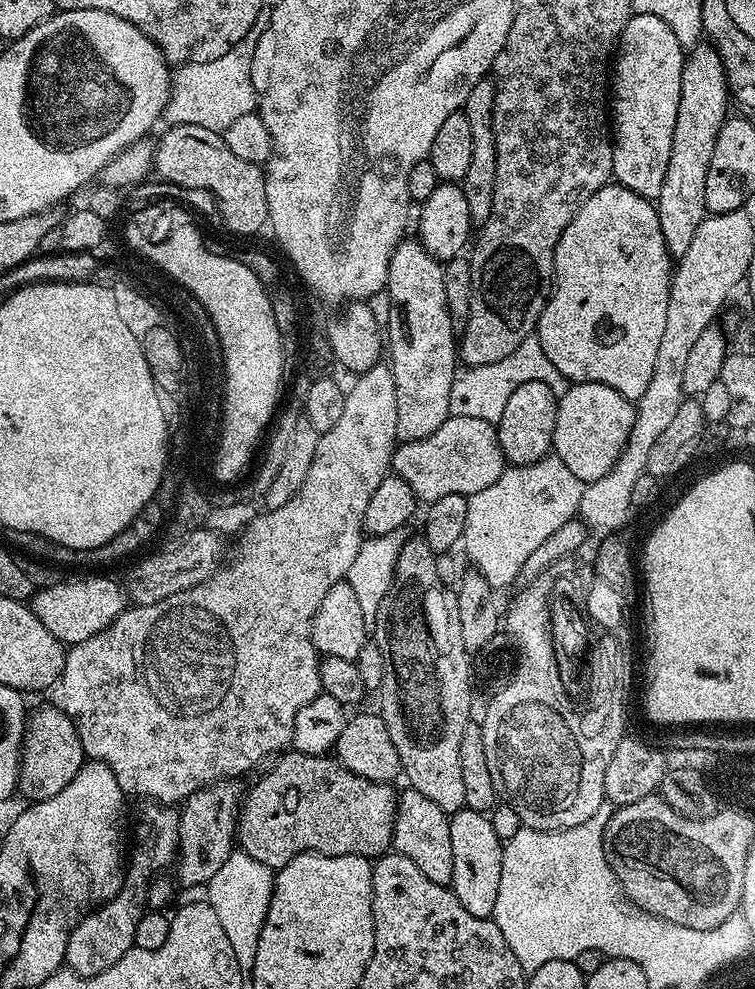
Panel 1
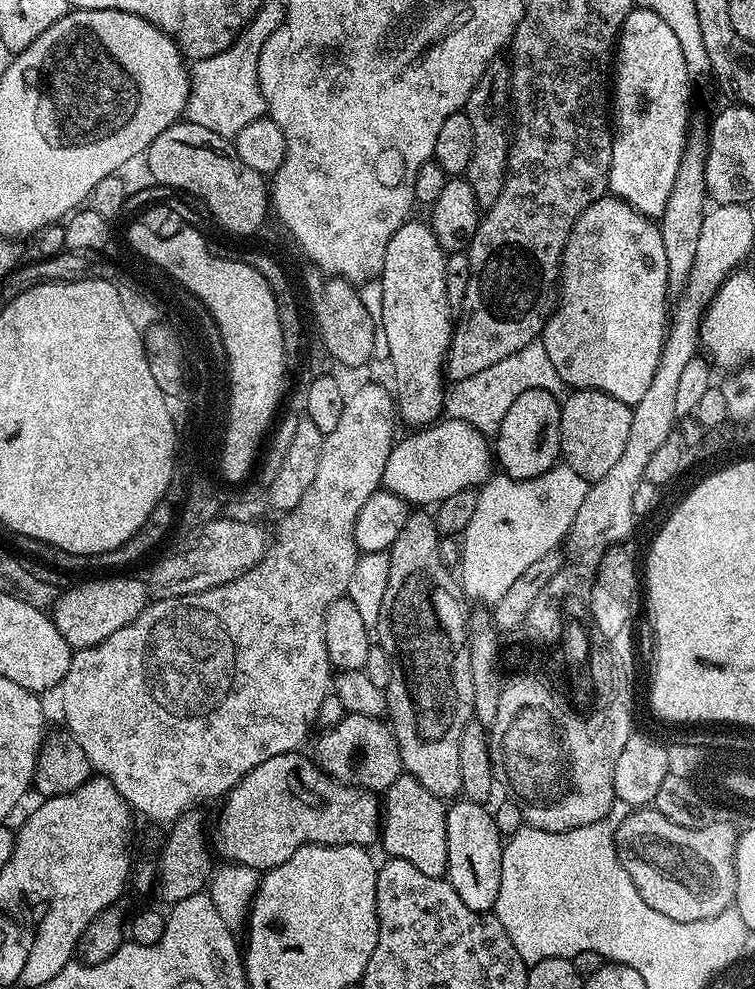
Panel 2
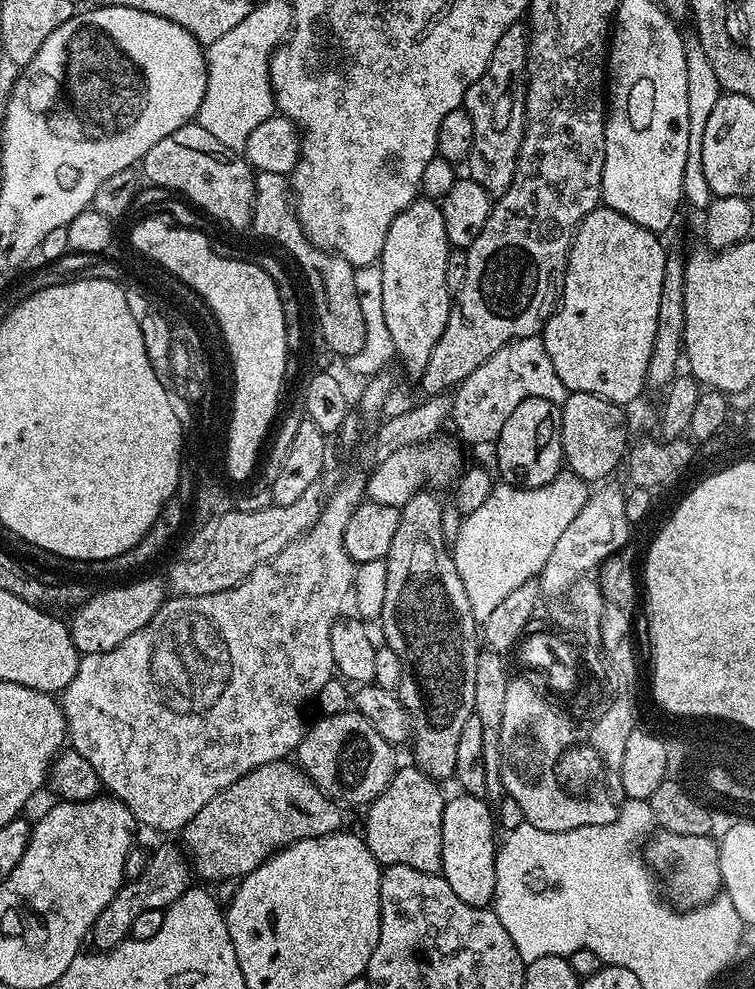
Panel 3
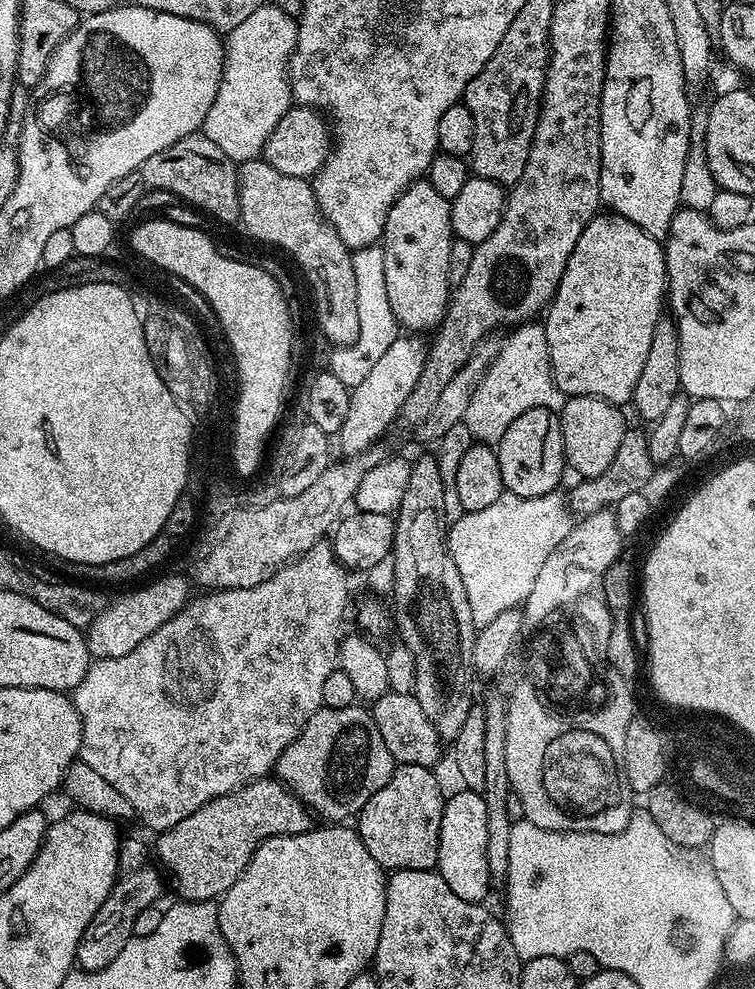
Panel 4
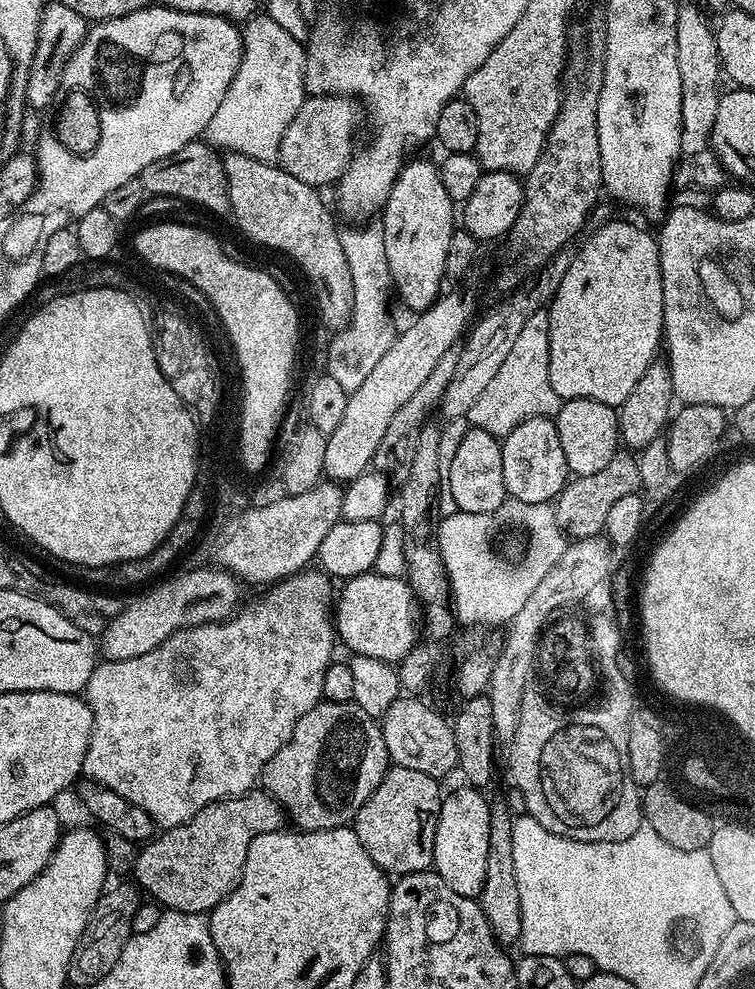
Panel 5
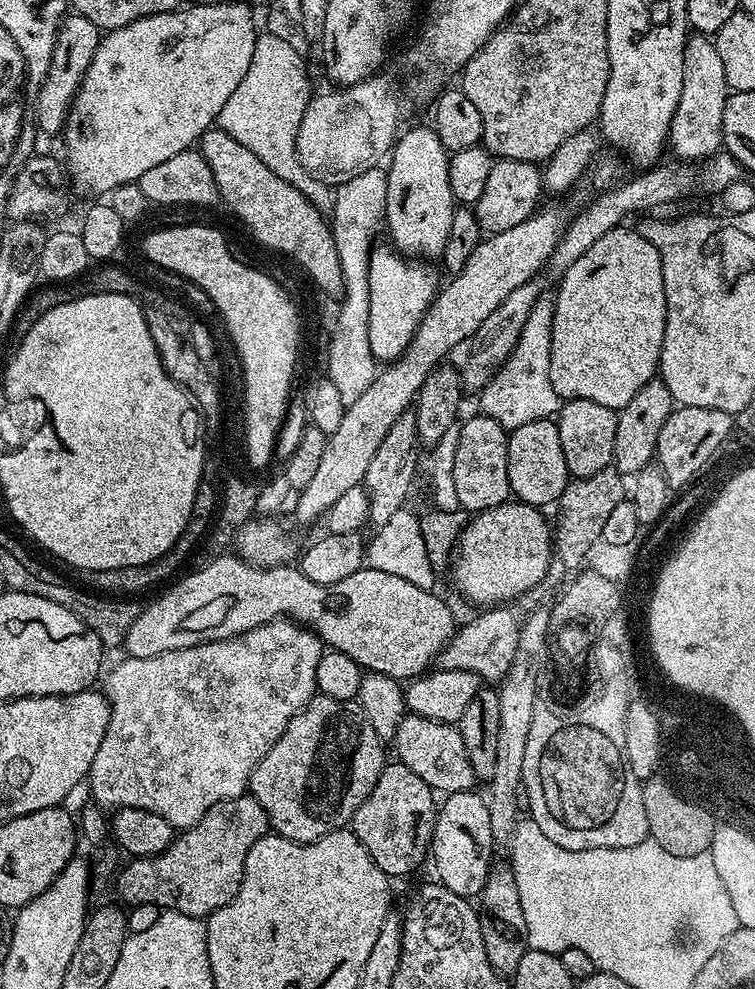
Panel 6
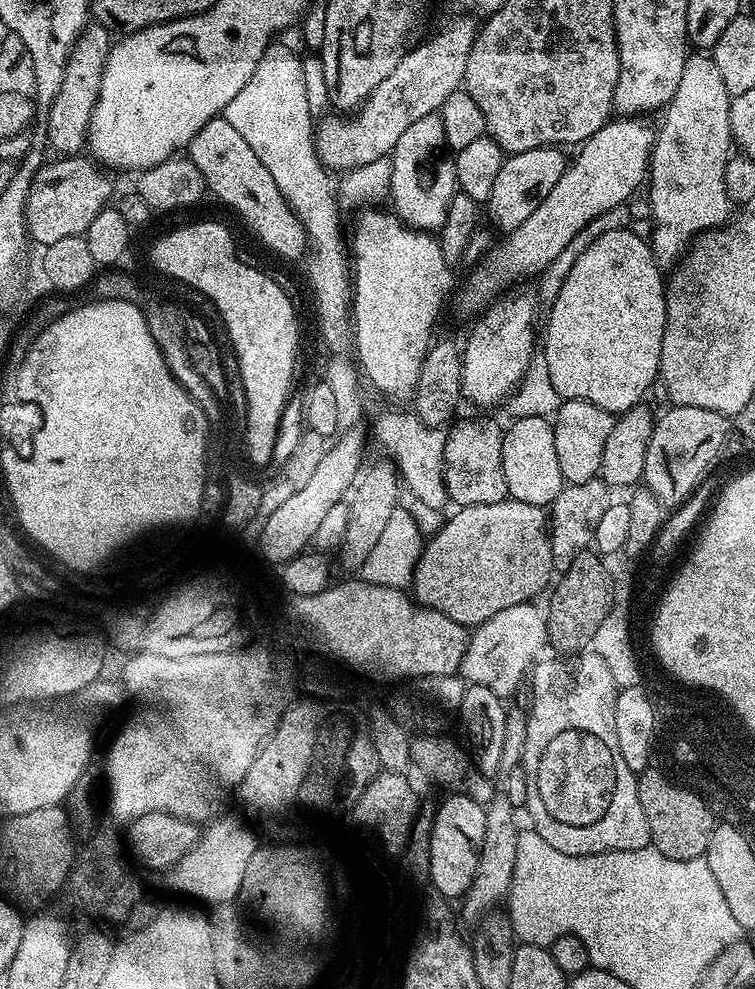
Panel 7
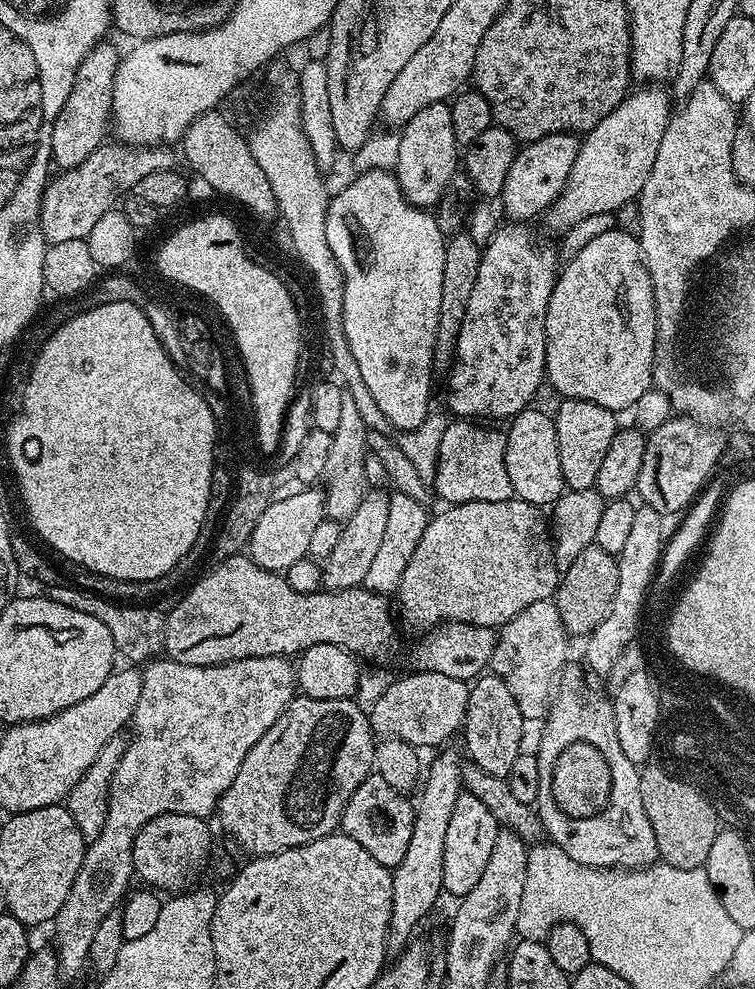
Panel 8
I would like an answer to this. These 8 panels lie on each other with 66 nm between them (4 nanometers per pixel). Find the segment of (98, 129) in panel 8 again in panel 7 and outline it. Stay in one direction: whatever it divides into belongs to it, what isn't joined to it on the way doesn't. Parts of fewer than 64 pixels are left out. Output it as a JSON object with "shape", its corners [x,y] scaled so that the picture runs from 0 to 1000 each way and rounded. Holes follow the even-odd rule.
{"shape":[[[118,23],[106,33],[90,62],[85,64],[82,83],[77,95],[64,112],[64,146],[74,156],[101,156],[113,149],[117,135],[117,114],[127,103],[127,90],[132,87],[135,71],[151,40],[143,29],[130,23]]]}

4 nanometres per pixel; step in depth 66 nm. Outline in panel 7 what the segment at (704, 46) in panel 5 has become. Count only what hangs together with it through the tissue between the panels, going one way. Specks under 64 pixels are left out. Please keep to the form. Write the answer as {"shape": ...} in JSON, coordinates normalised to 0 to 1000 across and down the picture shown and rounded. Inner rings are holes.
{"shape":[[[913,56],[909,67],[903,67],[903,80],[898,82],[898,91],[893,99],[878,110],[879,122],[872,125],[869,146],[864,149],[861,163],[861,185],[856,197],[864,209],[865,225],[861,246],[864,256],[875,272],[891,270],[911,255],[919,242],[928,236],[956,231],[971,221],[972,207],[967,196],[962,194],[962,164],[972,150],[967,131],[967,107],[970,98],[956,83],[956,75],[943,62],[942,56]]]}

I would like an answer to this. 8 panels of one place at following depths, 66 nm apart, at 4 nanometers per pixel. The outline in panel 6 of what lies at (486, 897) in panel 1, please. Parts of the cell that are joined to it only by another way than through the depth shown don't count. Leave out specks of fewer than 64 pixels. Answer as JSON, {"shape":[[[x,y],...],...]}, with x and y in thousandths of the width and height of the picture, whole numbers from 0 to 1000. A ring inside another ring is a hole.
{"shape":[[[630,799],[589,804],[577,823],[577,834],[570,858],[571,873],[577,873],[581,893],[616,908],[634,907],[644,896],[646,882],[654,875],[646,810]]]}

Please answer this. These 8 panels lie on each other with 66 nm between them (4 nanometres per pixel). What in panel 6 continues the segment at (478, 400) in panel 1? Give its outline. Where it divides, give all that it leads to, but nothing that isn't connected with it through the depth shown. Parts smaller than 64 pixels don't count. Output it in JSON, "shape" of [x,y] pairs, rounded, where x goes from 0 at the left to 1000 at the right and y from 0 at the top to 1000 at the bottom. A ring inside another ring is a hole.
{"shape":[[[732,292],[715,295],[681,354],[634,397],[634,416],[654,423],[672,437],[699,427],[732,424],[746,413],[747,405],[728,387],[728,346],[735,308],[736,297]]]}

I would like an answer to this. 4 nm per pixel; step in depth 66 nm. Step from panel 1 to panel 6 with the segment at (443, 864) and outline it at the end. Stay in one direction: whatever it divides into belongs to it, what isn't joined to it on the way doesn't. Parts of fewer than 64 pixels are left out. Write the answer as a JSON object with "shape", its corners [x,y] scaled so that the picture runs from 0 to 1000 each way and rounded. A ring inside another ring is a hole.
{"shape":[[[514,770],[485,811],[466,824],[464,840],[515,888],[540,886],[560,870],[568,869],[580,820],[576,807],[571,795],[548,780],[532,771]]]}

